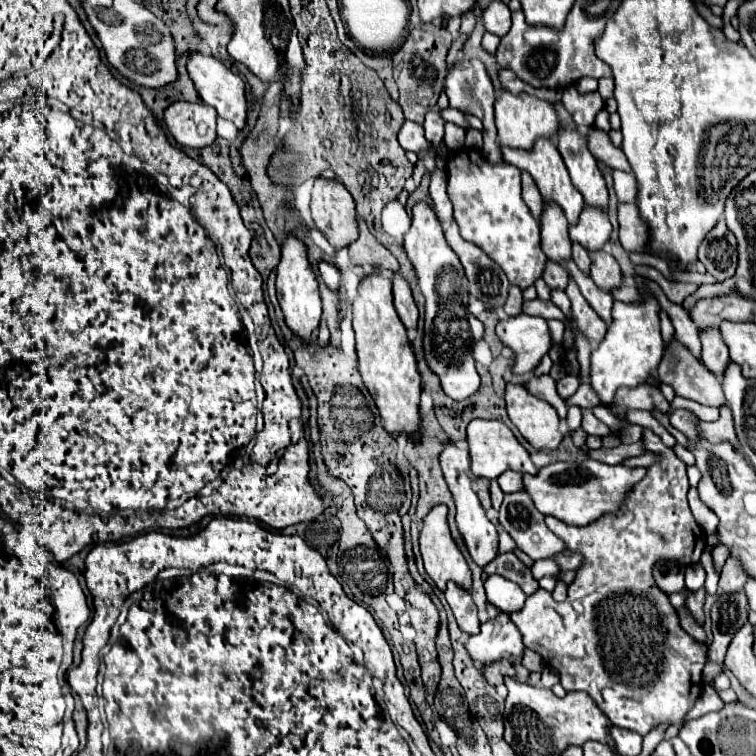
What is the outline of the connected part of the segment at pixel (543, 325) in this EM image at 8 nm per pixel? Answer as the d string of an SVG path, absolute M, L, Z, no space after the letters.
M525 312L499 320L499 340L513 350L513 374L529 374L551 346L551 336L545 318L529 316Z

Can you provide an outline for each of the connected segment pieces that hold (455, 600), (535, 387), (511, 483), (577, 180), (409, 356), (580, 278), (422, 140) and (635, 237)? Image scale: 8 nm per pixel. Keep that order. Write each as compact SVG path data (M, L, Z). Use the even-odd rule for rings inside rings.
M453 582L447 584L445 590L447 604L451 606L451 612L459 624L459 628L467 634L479 634L479 618L477 618L477 608L473 604L473 598L467 590L453 586Z
M549 374L531 376L527 382L523 382L523 386L527 388L527 392L535 394L537 398L547 400L547 402L557 410L559 418L565 418L565 416L567 416L567 406L565 406L565 402L561 400L561 396L557 396L555 380L553 380Z
M505 470L499 478L497 478L497 484L501 486L501 490L507 494L507 492L519 492L523 490L523 484L521 484L521 474L515 474L511 470Z
M571 128L559 130L559 152L569 170L573 186L581 192L587 206L597 206L607 210L609 194L605 180L597 168L597 160L587 148L585 136Z
M377 274L367 276L353 300L353 330L357 340L359 372L363 384L375 400L381 414L381 424L389 434L407 434L411 440L419 438L419 396L421 376L415 366L415 356L401 318L393 308L391 280Z
M569 260L565 266L567 266L567 270L571 272L573 280L577 282L583 298L589 302L589 306L599 314L599 318L603 318L603 322L605 322L607 326L611 326L611 322L613 322L611 312L613 312L613 302L615 302L613 296L611 296L609 292L599 290L599 288L595 286L595 282L591 280L591 276L585 276L583 272L579 272L579 268L575 266L573 260Z
M405 120L405 124L399 130L399 144L403 150L413 150L413 152L427 152L433 148L433 144L423 136L423 126L411 120Z
M621 202L619 204L619 240L625 250L643 252L647 244L647 226L639 218L639 210L635 202Z

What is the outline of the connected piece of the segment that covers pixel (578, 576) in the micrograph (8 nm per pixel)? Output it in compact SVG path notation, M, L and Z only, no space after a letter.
M645 430L643 440L645 448L661 452L663 460L647 468L647 476L635 486L635 490L631 490L631 494L627 494L627 506L623 506L619 514L605 514L599 522L581 528L569 526L553 516L545 516L549 530L555 532L569 550L583 554L583 562L569 584L569 598L565 602L555 602L551 592L539 588L525 600L525 606L519 612L509 614L523 634L525 648L541 654L545 664L559 672L561 684L567 692L587 692L615 726L633 730L641 736L659 724L687 724L687 712L693 708L703 686L701 670L707 654L707 644L697 642L681 628L677 610L653 578L653 568L659 564L689 566L699 562L707 546L707 536L695 522L687 504L689 480L685 464L653 430Z

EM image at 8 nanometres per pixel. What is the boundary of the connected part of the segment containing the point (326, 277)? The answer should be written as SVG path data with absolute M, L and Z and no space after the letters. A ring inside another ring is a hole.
M319 260L319 274L323 278L323 282L327 284L329 290L337 292L339 284L341 284L341 270L335 264L329 264L325 260Z

